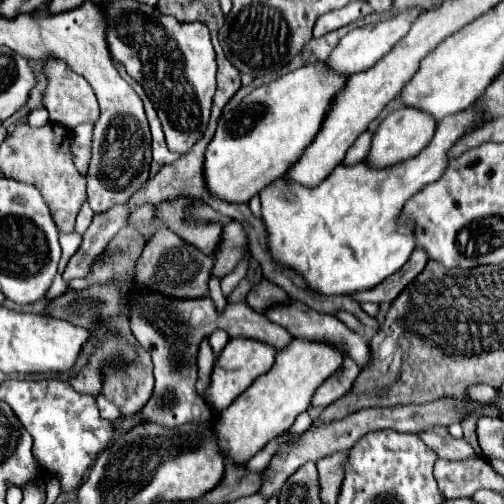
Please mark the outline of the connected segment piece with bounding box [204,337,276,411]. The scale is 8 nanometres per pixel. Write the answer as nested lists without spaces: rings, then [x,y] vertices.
[[[238,337],[236,339],[230,339],[228,345],[218,355],[218,359],[214,363],[212,377],[210,377],[210,385],[204,391],[204,399],[208,401],[208,405],[214,411],[226,409],[240,393],[244,393],[252,385],[252,381],[256,377],[260,377],[262,373],[266,373],[272,367],[274,355],[276,355],[276,351],[270,345],[262,345],[260,341],[238,339]]]

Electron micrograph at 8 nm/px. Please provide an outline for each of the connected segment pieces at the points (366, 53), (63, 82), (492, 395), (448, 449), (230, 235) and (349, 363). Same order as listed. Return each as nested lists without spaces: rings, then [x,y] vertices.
[[[416,11],[402,13],[400,17],[394,17],[394,19],[388,19],[388,21],[380,21],[380,23],[366,25],[366,27],[360,27],[360,29],[350,31],[348,35],[344,35],[340,39],[340,43],[334,47],[334,51],[326,59],[328,73],[338,73],[340,77],[346,77],[348,79],[354,73],[360,73],[364,69],[370,69],[378,59],[384,57],[384,53],[388,53],[388,49],[392,49],[392,45],[396,41],[400,41],[400,37],[404,37],[408,33],[408,29],[414,23],[414,19],[416,19]]]
[[[54,57],[44,59],[44,73],[48,77],[48,85],[42,95],[42,103],[48,109],[52,123],[62,123],[68,129],[74,129],[76,125],[82,125],[82,123],[96,123],[96,119],[100,117],[98,101],[84,77],[74,73],[62,59],[54,59]]]
[[[476,385],[476,387],[470,389],[470,397],[472,397],[472,401],[488,403],[488,401],[498,399],[498,389],[494,389],[490,385]]]
[[[436,425],[434,429],[428,429],[424,433],[418,433],[420,439],[428,445],[428,449],[432,449],[438,457],[442,459],[466,459],[466,457],[474,457],[474,449],[464,441],[464,439],[454,439],[448,433],[448,427]]]
[[[230,221],[222,231],[216,255],[212,255],[214,257],[212,277],[222,279],[226,273],[230,273],[242,259],[244,251],[246,251],[246,233],[240,223]]]
[[[344,357],[342,367],[334,375],[330,375],[320,385],[320,389],[314,391],[310,405],[312,407],[326,407],[328,403],[340,399],[344,393],[348,393],[348,389],[352,387],[352,381],[358,377],[358,373],[360,373],[360,367],[350,357]]]

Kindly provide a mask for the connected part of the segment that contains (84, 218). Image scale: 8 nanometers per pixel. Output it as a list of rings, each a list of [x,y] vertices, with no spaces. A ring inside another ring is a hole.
[[[88,199],[82,203],[82,209],[80,209],[80,213],[78,213],[78,217],[76,217],[76,233],[84,233],[86,229],[88,229],[88,225],[90,225],[90,221],[92,221],[92,215],[94,215],[94,211],[90,209],[90,205],[88,205]]]

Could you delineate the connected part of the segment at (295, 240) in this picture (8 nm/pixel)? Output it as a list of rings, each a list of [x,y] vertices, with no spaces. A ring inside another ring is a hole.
[[[460,111],[452,117],[444,117],[438,123],[436,135],[426,149],[418,157],[402,161],[398,165],[386,169],[370,169],[364,161],[354,167],[338,165],[316,189],[306,189],[298,183],[290,183],[284,179],[274,181],[260,193],[262,201],[262,221],[268,235],[268,251],[272,259],[284,267],[294,269],[300,273],[312,291],[322,295],[344,295],[344,293],[360,293],[380,285],[386,277],[396,273],[414,251],[414,237],[412,225],[398,225],[396,219],[404,207],[404,203],[420,191],[424,185],[434,183],[442,173],[444,165],[448,165],[448,149],[452,143],[468,133],[472,123],[472,111]]]

